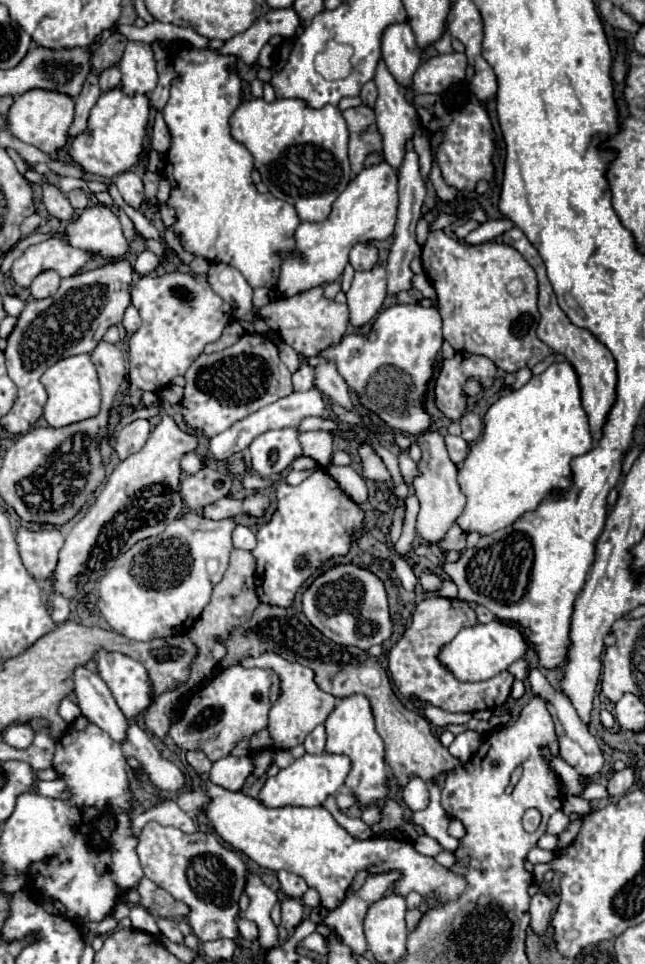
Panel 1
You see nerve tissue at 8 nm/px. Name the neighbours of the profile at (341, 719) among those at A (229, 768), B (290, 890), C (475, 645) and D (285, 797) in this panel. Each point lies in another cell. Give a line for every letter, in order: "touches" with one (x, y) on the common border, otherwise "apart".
A: apart
B: apart
C: apart
D: touches (349, 764)

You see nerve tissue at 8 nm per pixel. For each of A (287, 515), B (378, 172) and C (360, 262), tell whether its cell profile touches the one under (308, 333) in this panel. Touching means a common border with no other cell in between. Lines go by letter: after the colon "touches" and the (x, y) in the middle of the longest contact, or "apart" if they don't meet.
A: apart
B: touches (300, 291)
C: apart

